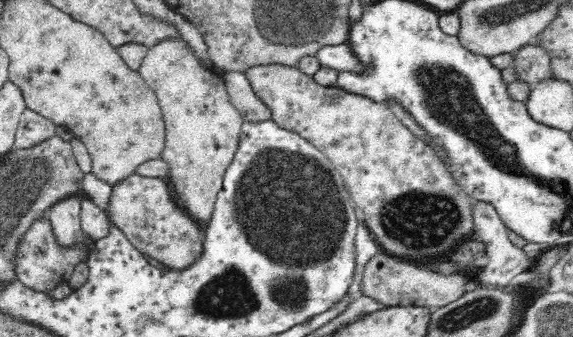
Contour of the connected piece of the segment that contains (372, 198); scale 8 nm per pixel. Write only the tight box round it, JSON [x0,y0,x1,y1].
[245,64,474,261]

